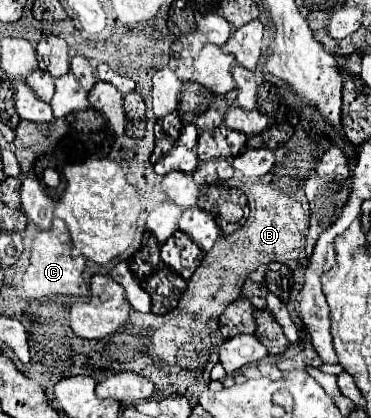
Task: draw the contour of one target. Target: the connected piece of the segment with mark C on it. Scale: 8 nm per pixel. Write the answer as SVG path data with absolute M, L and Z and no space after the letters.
M53 219L51 229L39 231L33 241L31 251L31 263L23 277L23 289L29 297L41 299L51 295L75 295L75 297L87 297L89 289L83 281L83 269L85 269L85 257L71 257L71 237L69 229L65 229L65 223L61 219Z

